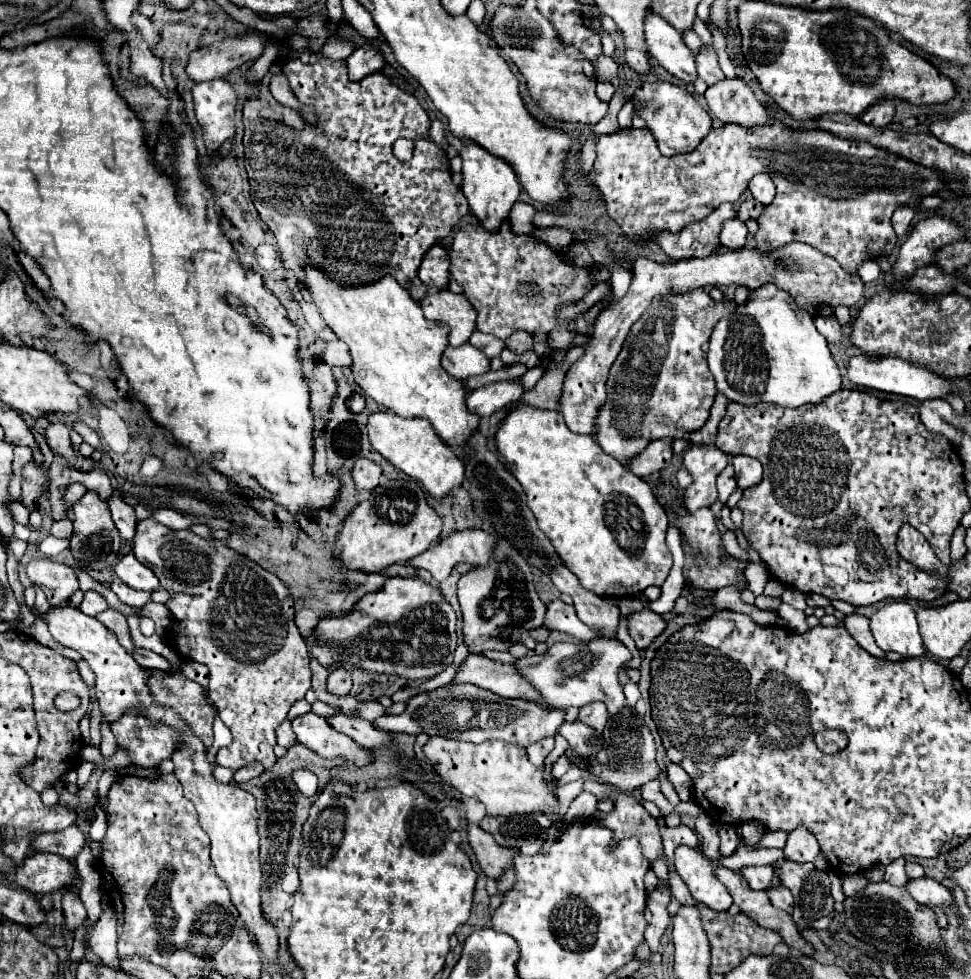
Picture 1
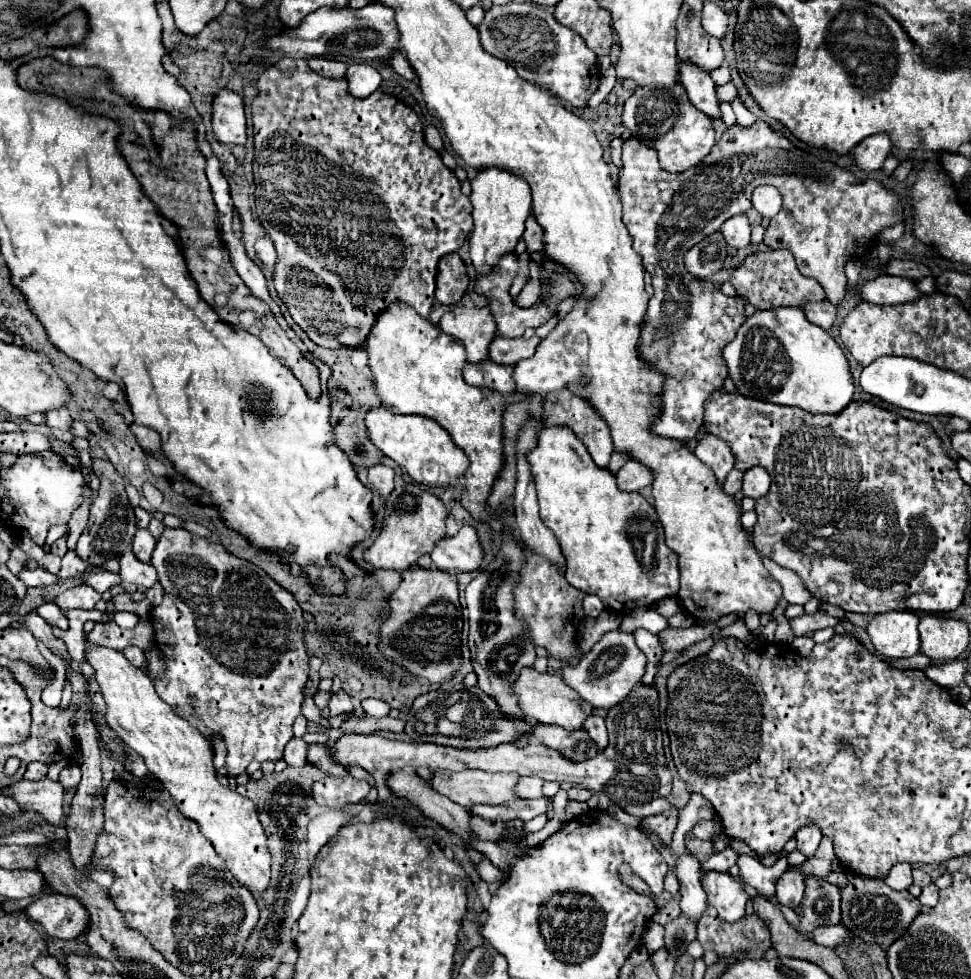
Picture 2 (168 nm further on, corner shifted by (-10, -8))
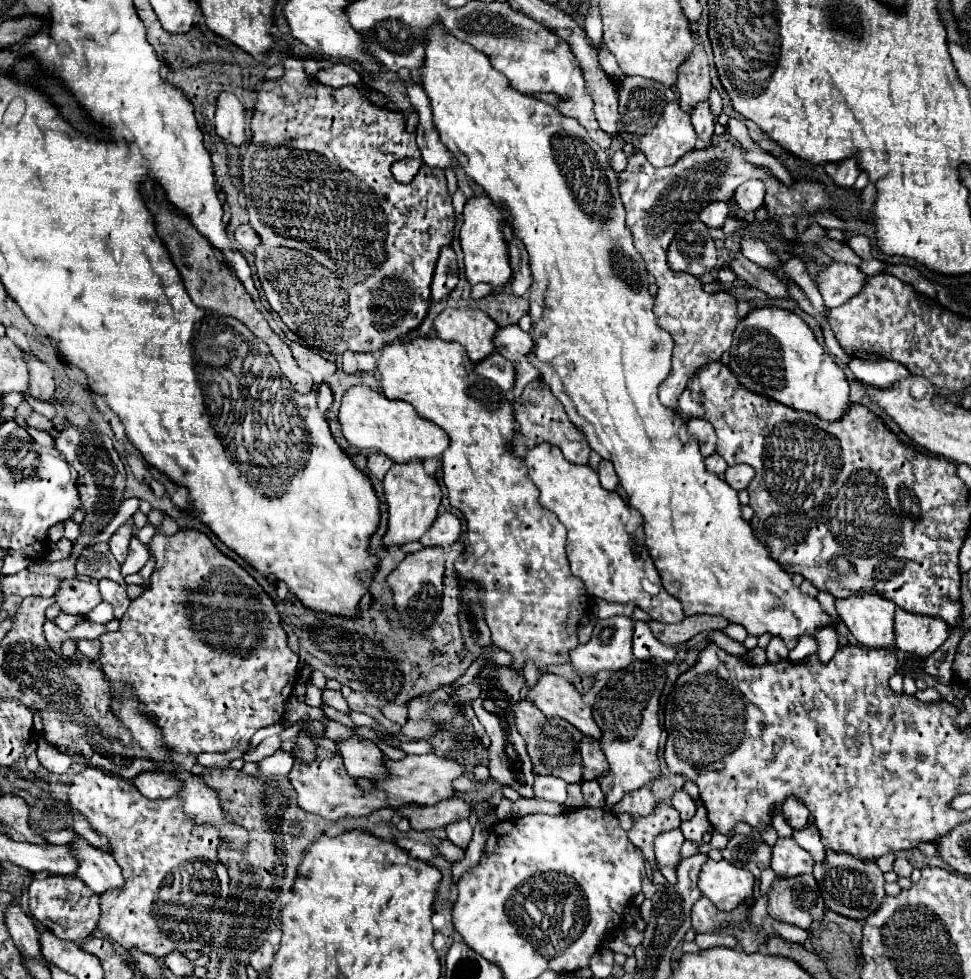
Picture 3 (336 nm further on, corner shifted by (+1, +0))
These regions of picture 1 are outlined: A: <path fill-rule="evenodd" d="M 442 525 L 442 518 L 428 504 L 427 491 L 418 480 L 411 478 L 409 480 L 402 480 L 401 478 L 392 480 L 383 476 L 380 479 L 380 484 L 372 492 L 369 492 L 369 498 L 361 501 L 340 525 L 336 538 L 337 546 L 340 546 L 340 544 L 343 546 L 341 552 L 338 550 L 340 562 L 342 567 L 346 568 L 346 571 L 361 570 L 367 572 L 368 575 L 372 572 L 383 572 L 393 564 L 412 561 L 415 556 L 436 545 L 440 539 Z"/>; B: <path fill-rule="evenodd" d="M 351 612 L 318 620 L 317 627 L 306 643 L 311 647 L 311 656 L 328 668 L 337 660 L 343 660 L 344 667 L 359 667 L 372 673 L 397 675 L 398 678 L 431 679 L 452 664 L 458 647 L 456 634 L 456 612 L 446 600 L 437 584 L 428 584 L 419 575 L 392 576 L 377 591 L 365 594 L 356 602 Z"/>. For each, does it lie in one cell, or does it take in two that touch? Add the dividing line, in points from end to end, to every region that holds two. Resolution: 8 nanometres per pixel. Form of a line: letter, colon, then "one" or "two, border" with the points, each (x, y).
A: one
B: one

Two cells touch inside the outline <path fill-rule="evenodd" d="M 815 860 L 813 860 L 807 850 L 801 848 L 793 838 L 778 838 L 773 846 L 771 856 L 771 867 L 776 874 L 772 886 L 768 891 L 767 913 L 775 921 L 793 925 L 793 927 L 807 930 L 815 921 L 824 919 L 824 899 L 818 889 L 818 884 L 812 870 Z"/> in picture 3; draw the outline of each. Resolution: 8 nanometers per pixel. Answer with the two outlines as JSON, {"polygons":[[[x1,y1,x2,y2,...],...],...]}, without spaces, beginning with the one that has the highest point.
{"polygons":[[[778,838,773,846,771,867,776,877,792,877,812,873,815,860,793,838]],[[799,874,792,877,776,877,768,891,767,913,775,921,793,925,807,930,815,921,824,919,824,899,818,889,818,884,812,874]]]}

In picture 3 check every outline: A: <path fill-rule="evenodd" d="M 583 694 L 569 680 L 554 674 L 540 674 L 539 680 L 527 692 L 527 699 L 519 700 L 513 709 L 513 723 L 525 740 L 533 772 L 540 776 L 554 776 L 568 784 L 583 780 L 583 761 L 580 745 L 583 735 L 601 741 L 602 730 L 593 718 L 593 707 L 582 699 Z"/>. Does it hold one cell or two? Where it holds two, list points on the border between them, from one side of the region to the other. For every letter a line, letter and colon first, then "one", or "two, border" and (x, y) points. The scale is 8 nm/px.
A: two, border (526, 699), (530, 700), (546, 716), (562, 717), (571, 723), (582, 735)

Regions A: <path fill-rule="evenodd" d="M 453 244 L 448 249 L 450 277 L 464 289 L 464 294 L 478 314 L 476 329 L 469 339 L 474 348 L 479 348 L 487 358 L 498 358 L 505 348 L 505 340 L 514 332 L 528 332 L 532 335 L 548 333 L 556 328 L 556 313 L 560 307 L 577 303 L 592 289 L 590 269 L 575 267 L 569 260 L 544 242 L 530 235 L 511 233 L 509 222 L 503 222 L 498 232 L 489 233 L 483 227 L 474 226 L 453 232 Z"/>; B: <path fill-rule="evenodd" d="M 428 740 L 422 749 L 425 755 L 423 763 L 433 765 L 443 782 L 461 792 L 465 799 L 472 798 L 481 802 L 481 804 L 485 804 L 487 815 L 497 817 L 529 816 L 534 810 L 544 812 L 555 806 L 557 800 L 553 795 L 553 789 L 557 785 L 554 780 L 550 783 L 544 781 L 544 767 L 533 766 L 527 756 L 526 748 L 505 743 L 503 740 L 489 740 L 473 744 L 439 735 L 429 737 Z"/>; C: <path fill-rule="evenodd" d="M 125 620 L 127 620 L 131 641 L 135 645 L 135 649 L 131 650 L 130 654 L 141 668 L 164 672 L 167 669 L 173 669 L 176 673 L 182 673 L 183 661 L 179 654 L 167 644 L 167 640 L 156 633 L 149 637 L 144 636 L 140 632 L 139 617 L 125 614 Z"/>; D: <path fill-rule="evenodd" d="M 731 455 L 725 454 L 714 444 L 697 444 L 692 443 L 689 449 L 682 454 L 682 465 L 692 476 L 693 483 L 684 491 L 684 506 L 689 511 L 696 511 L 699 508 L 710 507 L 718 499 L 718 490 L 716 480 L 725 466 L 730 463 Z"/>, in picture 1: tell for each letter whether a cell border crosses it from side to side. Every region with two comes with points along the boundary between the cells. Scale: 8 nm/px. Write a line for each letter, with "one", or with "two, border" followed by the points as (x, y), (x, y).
A: two, border (475, 329), (491, 334), (503, 341)
B: one
C: two, border (135, 647), (147, 648), (158, 653), (172, 668)
D: one

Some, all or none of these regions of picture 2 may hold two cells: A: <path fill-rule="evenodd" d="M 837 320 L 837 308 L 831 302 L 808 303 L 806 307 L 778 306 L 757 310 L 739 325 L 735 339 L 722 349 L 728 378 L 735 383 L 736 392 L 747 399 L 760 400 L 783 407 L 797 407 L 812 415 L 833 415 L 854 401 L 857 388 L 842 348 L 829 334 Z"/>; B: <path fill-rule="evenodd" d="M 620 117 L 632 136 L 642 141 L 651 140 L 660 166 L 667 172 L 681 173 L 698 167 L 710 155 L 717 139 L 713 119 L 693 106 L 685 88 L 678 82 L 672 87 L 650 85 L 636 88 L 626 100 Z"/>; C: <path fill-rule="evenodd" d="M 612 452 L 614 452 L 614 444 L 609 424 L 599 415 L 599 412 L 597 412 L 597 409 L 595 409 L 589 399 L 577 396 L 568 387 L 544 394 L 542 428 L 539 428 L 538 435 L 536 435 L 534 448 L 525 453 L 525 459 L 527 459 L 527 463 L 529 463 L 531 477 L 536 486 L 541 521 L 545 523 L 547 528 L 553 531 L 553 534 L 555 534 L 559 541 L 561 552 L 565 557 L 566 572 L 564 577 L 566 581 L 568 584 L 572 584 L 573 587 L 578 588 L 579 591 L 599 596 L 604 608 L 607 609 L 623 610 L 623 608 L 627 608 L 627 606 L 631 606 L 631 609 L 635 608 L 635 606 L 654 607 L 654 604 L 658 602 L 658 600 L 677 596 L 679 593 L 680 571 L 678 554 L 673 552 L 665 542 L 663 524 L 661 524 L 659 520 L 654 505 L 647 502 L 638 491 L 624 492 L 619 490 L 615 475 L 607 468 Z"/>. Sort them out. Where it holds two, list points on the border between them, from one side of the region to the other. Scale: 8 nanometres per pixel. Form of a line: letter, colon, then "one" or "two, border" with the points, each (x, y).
A: two, border (802, 308), (804, 315), (812, 323), (827, 331)
B: one
C: two, border (542, 427), (559, 424), (567, 426), (586, 447), (590, 457), (600, 467), (606, 467)

